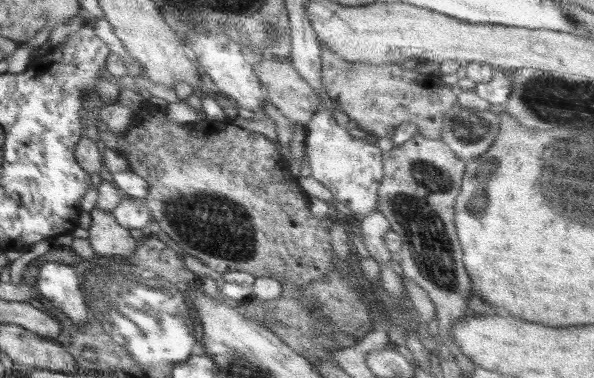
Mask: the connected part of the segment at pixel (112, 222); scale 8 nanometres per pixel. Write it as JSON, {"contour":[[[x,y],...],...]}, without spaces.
{"contour":[[[97,206],[90,212],[92,225],[88,230],[88,241],[98,256],[130,256],[138,242],[130,235],[128,228],[120,226],[112,212]]]}

